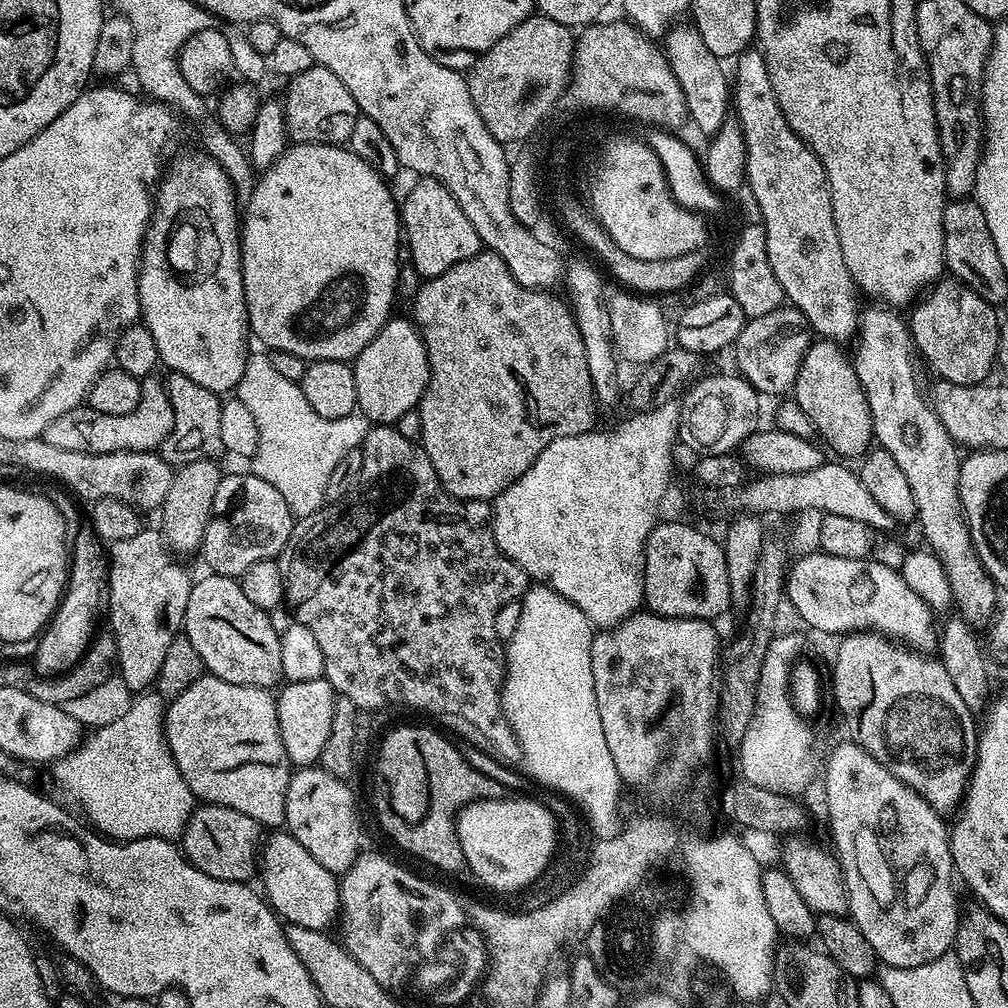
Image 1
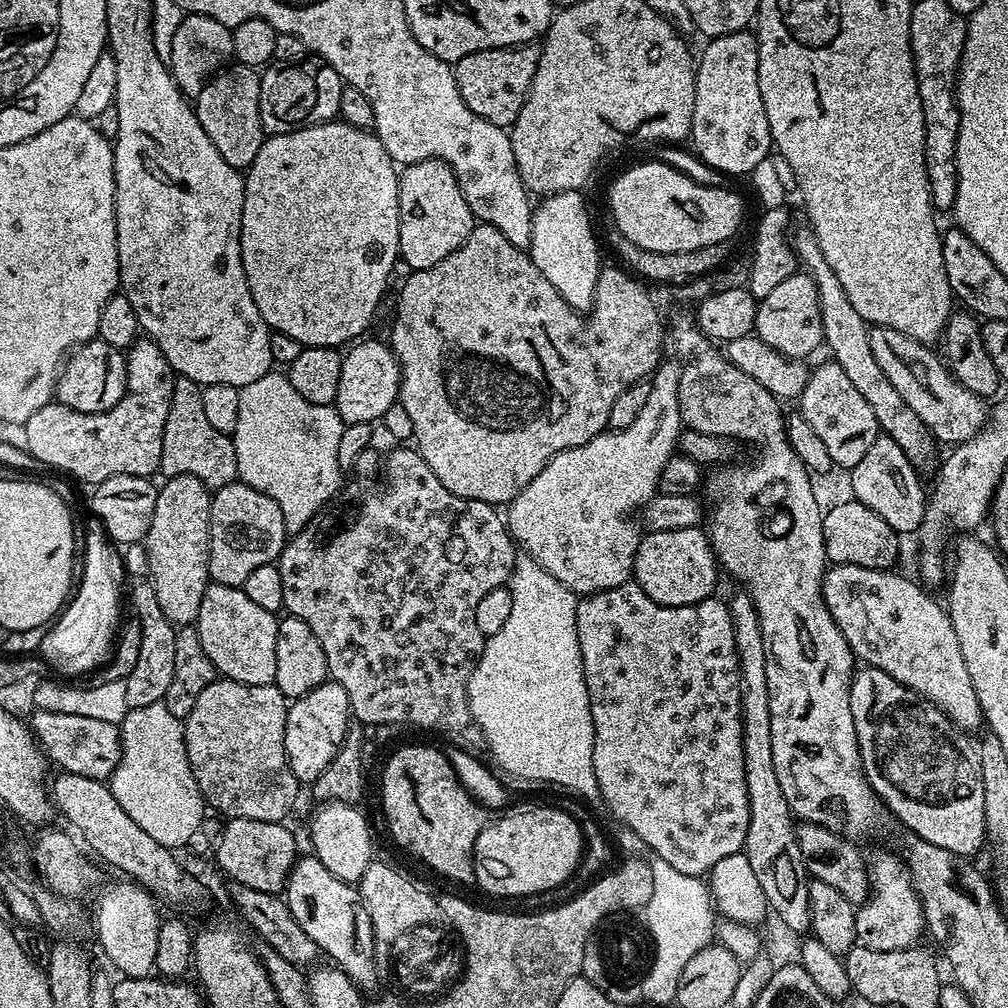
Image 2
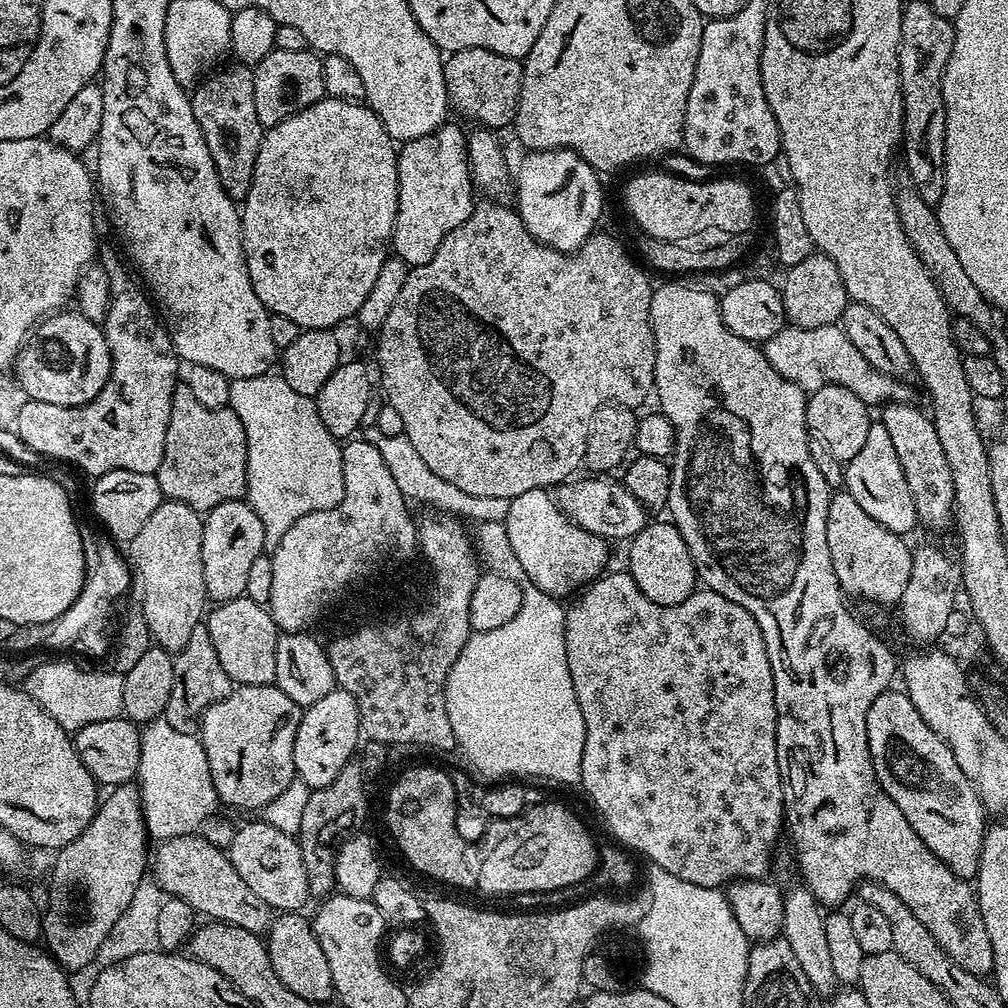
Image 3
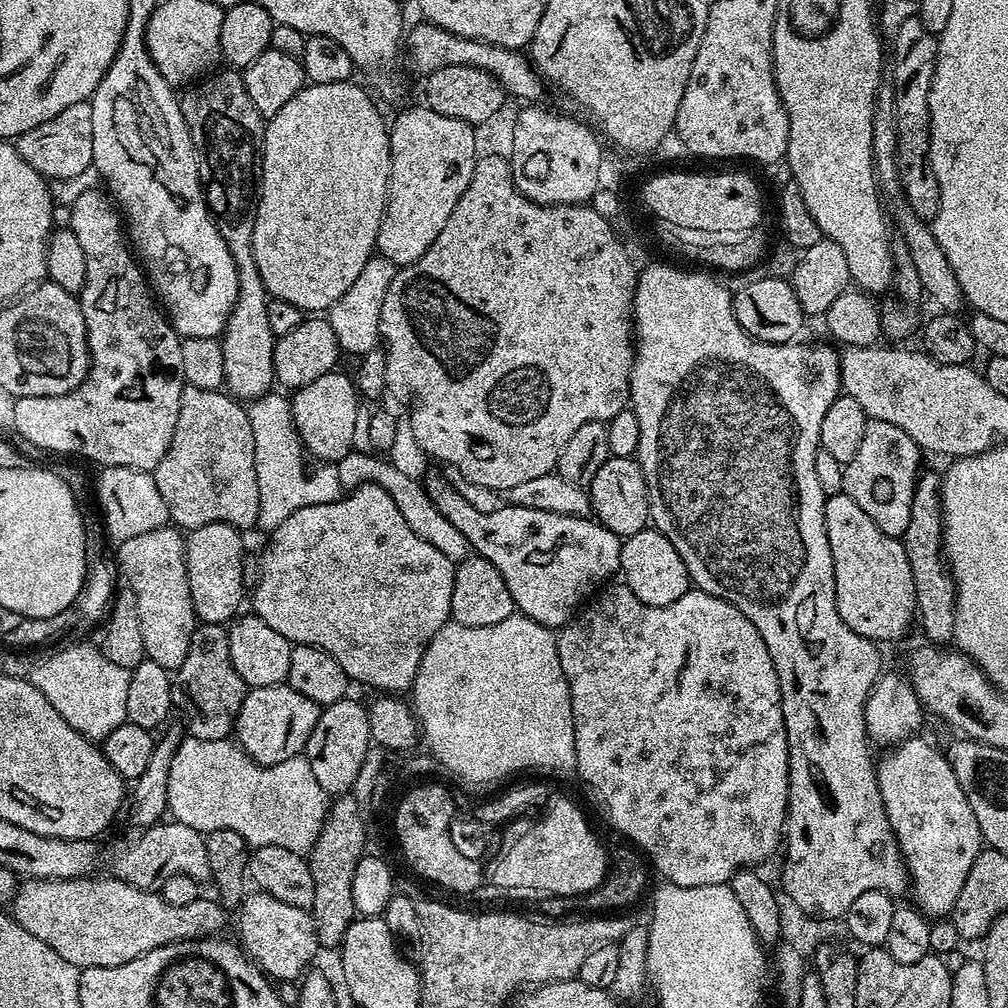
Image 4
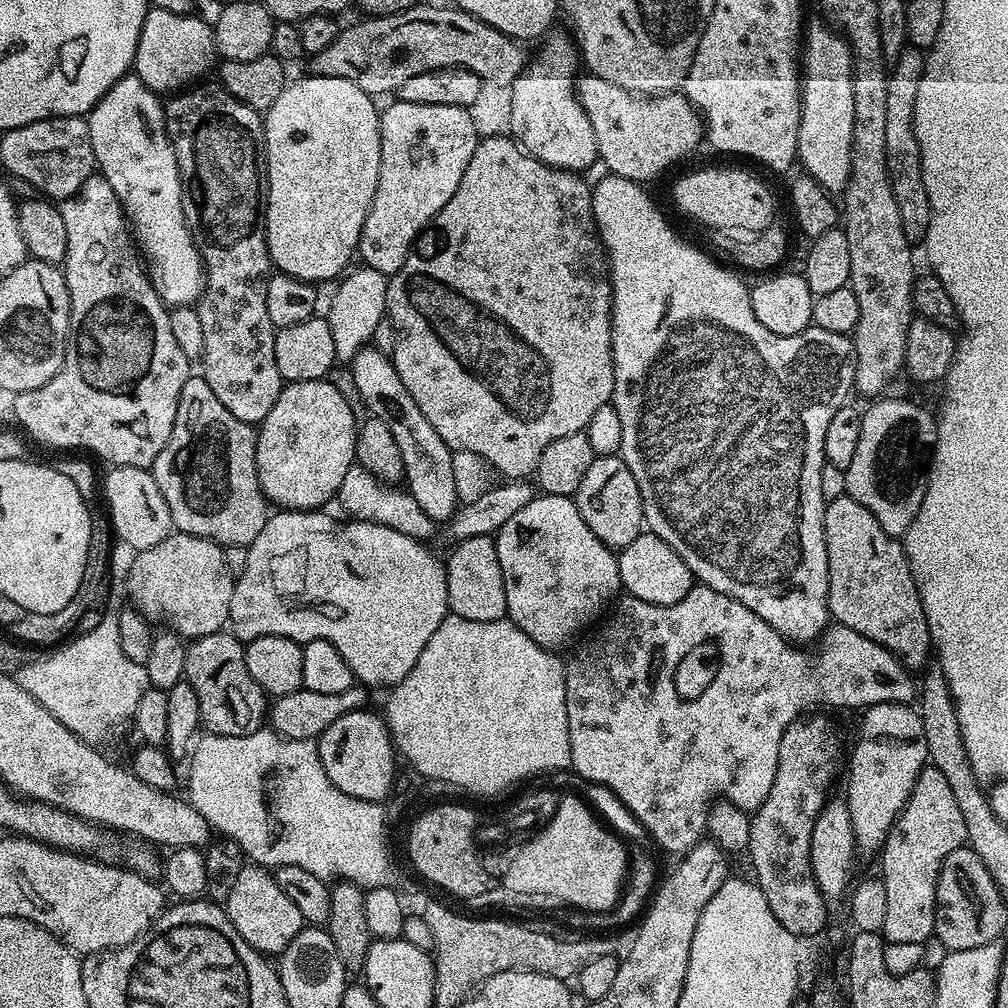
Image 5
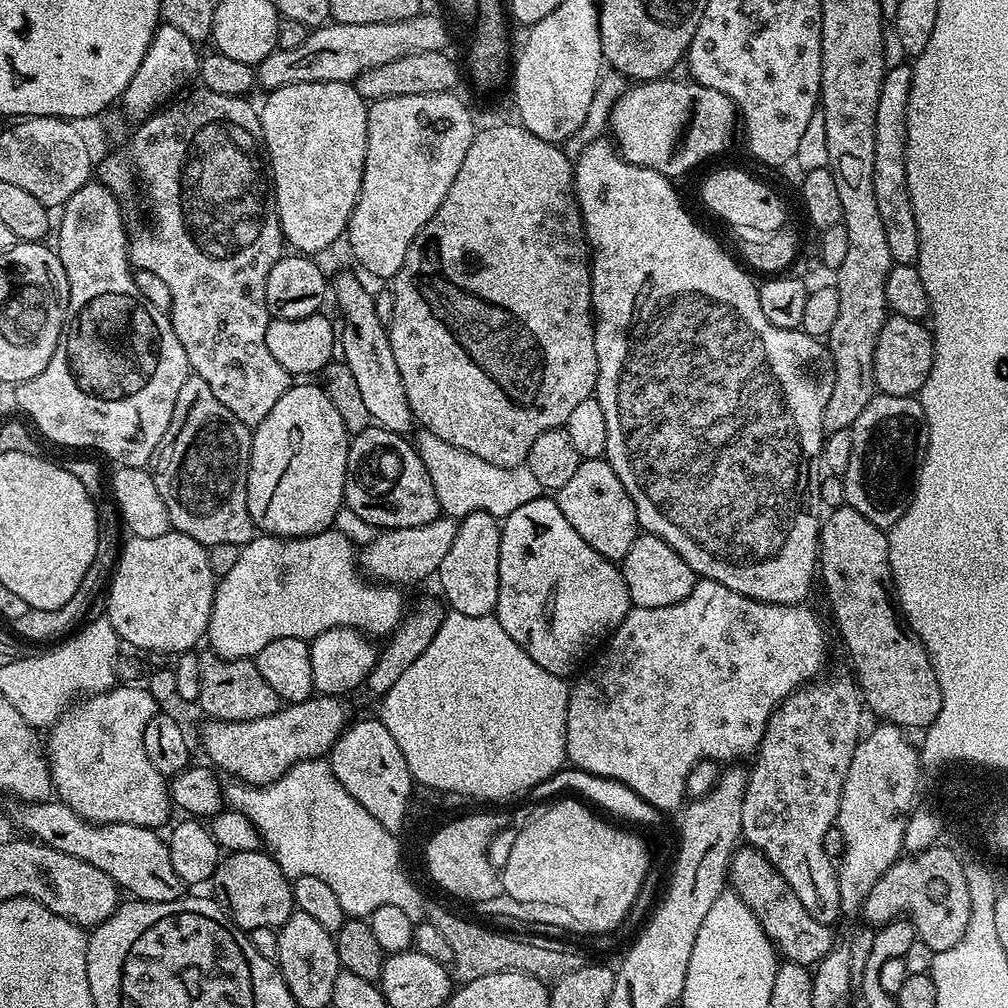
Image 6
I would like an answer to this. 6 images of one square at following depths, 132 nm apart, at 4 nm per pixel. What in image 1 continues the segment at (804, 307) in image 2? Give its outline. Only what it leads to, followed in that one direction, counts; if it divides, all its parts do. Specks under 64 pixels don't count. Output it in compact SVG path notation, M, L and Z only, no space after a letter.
M781 306L778 310L770 310L770 314L762 314L762 318L751 318L738 334L734 345L739 375L748 380L757 393L765 397L783 397L795 389L802 358L813 343L812 327L797 308Z

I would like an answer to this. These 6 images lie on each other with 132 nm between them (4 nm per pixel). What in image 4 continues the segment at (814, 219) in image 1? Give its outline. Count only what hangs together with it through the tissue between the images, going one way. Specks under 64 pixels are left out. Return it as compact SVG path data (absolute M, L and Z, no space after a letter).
M925 471L916 481L914 506L910 508L910 523L903 534L910 574L914 574L918 628L924 631L924 640L937 646L948 646L954 640L956 625L956 581L944 558L944 511L940 505L939 475Z

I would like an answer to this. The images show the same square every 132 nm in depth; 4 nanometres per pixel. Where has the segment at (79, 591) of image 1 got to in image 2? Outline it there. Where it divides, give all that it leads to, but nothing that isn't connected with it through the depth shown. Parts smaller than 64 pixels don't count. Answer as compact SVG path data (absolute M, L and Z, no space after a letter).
M96 519L94 522L94 526L96 530L92 530L90 532L90 540L88 540L88 556L86 556L86 578L84 578L84 586L82 586L82 592L80 592L80 596L78 596L78 600L74 602L74 606L70 609L70 614L66 614L64 616L64 620L60 622L60 626L56 628L56 632L54 632L54 654L64 654L64 652L68 652L68 672L70 675L69 677L72 678L80 678L83 672L92 672L95 673L97 669L101 667L111 657L114 651L114 637L117 635L118 632L118 624L116 628L116 619L120 616L120 560L116 557L117 549L114 547L113 541L108 539L108 533L104 531L103 524L100 523L99 520Z

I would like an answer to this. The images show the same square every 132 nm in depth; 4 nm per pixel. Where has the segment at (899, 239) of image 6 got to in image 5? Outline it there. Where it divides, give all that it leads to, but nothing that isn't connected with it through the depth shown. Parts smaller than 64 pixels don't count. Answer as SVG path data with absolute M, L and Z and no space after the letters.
M905 46L890 66L886 86L886 166L890 174L890 186L894 190L894 202L898 202L902 230L906 230L906 238L913 246L923 241L930 226L930 198L922 182L922 162L918 138L914 134L914 101L918 99L918 82L925 75L925 59L921 49Z

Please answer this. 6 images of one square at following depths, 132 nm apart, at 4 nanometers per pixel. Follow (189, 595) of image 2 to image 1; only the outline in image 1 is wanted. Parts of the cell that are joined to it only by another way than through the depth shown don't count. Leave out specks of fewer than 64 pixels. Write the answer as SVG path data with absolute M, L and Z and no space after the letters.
M199 460L179 465L175 469L170 490L166 490L164 503L158 509L160 515L159 531L164 537L165 545L173 553L192 552L204 543L206 526L213 515L214 494L222 475L216 460Z

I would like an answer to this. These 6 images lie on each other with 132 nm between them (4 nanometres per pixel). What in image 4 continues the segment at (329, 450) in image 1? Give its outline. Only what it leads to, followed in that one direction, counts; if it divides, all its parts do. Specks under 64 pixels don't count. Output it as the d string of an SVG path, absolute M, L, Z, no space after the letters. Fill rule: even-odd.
M270 390L264 396L247 405L250 430L254 430L254 466L258 474L258 518L257 525L271 530L282 526L290 514L306 506L329 504L341 499L339 470L331 463L324 462L313 472L304 465L306 449L296 432L292 420L292 406L287 395ZM277 392L277 393L276 393Z

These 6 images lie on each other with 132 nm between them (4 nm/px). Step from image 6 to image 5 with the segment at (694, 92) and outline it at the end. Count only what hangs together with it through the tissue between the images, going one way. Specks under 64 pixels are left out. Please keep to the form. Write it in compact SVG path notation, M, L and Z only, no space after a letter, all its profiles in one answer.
M591 74L577 75L574 87L594 130L599 163L604 163L611 175L649 182L662 175L671 164L678 163L687 152L694 151L700 140L702 144L704 122L688 97L679 91L666 92L663 96L638 96L606 78Z

